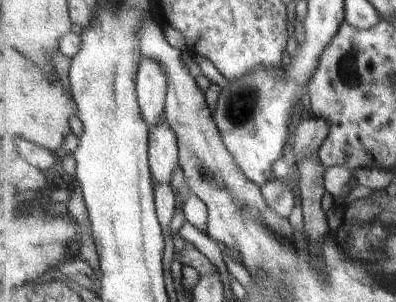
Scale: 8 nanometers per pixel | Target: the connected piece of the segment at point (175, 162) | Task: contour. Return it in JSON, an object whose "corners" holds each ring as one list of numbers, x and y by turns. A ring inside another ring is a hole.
{"corners":[[166,118,158,127,151,128,151,132,150,163,154,180,169,183,175,168,181,166,178,134]]}

